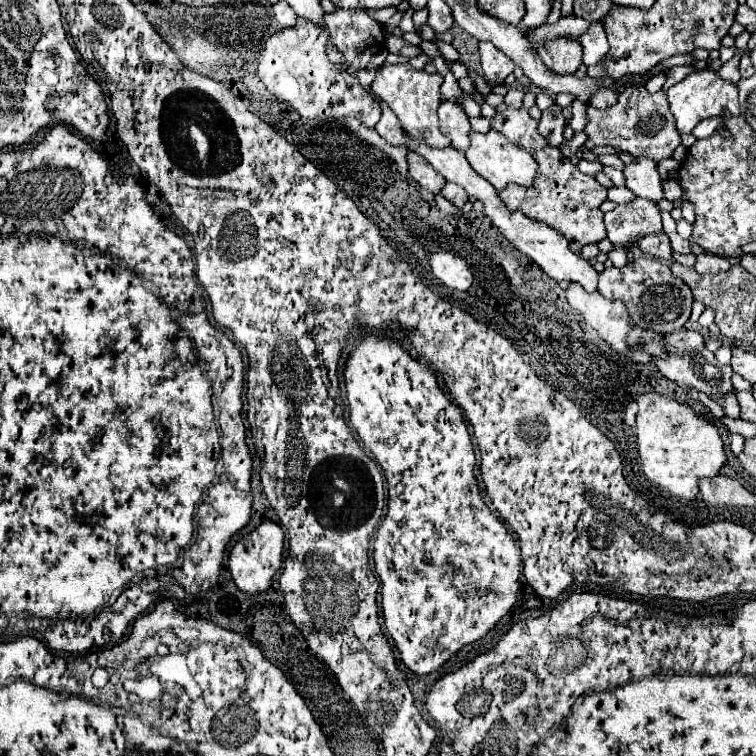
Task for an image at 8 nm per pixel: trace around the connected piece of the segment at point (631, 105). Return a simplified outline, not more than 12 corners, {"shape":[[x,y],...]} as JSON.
{"shape":[[628,86],[588,106],[588,142],[656,162],[680,134],[666,92]]}

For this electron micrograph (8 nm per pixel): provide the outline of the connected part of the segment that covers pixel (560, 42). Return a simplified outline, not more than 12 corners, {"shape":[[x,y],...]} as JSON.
{"shape":[[570,38],[538,46],[538,56],[556,74],[574,74],[582,46]]}

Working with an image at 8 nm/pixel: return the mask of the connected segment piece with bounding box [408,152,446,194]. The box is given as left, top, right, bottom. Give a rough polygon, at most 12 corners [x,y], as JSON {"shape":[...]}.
{"shape":[[408,152],[410,176],[432,194],[446,180],[420,154]]}

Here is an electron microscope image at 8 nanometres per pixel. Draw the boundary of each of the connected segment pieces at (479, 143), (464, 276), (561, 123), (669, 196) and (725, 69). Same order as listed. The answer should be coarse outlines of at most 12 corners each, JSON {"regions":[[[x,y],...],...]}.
{"regions":[[[498,130],[470,132],[470,166],[498,192],[532,186],[538,162]],[[436,252],[430,266],[448,288],[468,290],[474,274],[466,260]],[[560,106],[542,112],[538,130],[552,146],[564,142]],[[664,178],[664,198],[676,202],[682,188],[674,178]],[[747,50],[736,53],[724,62],[718,74],[728,82],[738,82],[738,60]]]}

